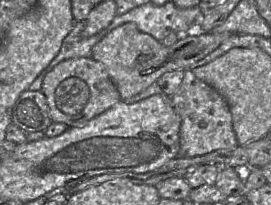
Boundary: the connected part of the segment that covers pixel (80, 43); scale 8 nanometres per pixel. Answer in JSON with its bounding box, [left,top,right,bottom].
[28,22,108,91]

